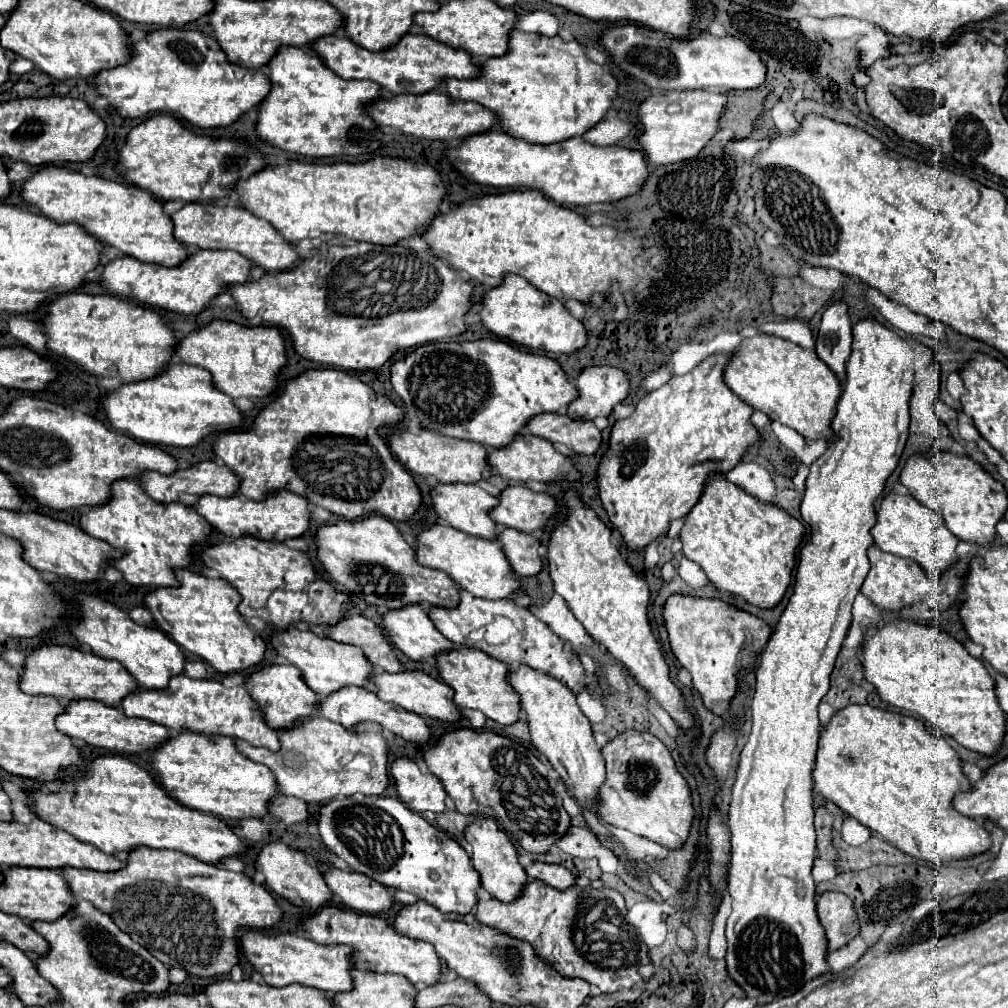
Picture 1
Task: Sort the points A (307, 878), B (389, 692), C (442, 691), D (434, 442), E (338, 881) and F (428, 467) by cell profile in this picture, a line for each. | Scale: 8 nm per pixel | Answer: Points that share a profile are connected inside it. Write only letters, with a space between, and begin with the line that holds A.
A
B C
D F
E

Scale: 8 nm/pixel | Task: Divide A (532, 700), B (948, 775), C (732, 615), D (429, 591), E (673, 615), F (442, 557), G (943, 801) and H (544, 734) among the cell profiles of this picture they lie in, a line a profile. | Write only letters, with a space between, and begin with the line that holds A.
A H
B G
C E
D
F

